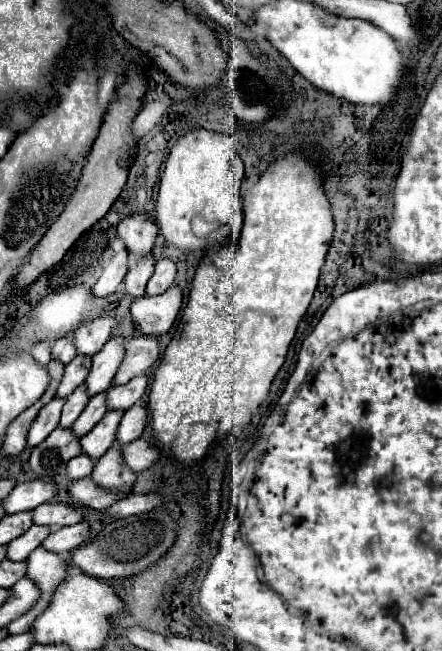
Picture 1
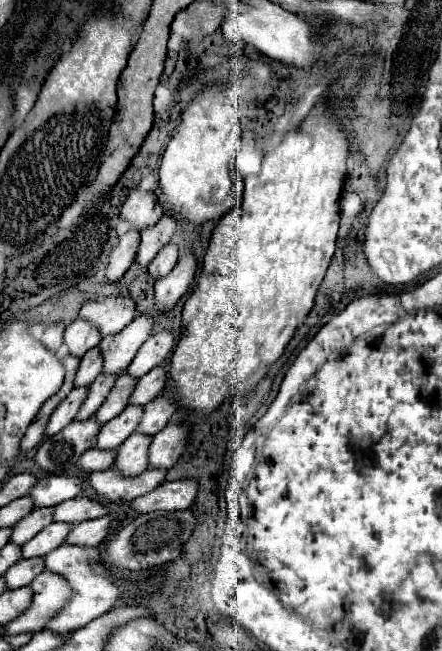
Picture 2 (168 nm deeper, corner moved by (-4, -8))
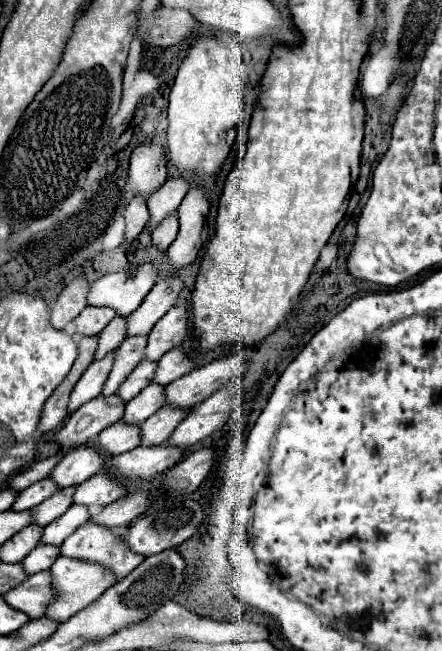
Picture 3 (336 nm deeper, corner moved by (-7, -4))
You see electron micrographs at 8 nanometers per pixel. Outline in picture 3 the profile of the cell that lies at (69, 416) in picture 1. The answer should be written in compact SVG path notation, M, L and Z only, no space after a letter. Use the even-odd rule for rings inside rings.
M128 337L122 341L122 345L114 351L114 365L112 371L102 387L102 397L110 397L118 391L118 387L124 383L124 379L132 373L132 369L142 361L146 347L146 337Z

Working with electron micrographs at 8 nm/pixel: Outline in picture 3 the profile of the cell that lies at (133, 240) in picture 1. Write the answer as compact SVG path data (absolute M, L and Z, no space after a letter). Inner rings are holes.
M140 145L134 149L130 157L130 173L128 173L128 183L130 191L134 197L142 197L148 201L160 185L164 185L164 179L168 177L166 173L166 157L162 149L156 145Z

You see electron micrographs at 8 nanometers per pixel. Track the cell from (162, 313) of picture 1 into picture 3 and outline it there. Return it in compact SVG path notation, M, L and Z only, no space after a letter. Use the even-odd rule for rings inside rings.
M192 187L186 193L186 197L178 209L178 217L180 217L178 237L166 253L168 265L172 267L172 271L188 267L196 261L198 251L202 249L202 243L208 237L208 231L204 227L206 215L208 215L206 193L200 187Z

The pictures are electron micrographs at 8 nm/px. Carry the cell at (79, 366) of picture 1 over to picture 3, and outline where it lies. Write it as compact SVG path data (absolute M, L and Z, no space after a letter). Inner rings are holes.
M116 317L112 323L108 323L104 327L104 331L98 335L98 349L94 353L94 359L106 357L108 353L116 351L120 347L120 343L124 341L124 329L126 329L124 317Z

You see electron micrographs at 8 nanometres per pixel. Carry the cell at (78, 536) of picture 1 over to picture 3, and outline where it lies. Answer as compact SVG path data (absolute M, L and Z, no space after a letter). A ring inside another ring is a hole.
M134 493L128 497L122 497L118 501L114 501L108 507L102 507L100 513L92 515L88 519L88 523L96 523L96 525L104 525L108 529L114 527L126 527L130 525L138 515L142 515L148 507L148 497L144 493Z

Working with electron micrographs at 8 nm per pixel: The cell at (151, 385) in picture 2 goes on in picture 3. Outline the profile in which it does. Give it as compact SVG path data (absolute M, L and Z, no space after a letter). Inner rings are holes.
M176 347L172 351L168 351L160 361L158 361L158 369L154 373L152 383L156 385L170 385L174 379L180 379L182 375L190 373L194 369L194 359L190 355L184 353L182 347Z

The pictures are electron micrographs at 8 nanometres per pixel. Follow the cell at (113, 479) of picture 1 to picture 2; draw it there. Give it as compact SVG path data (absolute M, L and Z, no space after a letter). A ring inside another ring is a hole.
M133 433L129 435L121 447L117 449L117 457L115 457L115 469L121 471L123 475L135 477L139 473L145 471L147 463L149 463L149 445L151 445L153 437L151 435L143 435L143 433Z

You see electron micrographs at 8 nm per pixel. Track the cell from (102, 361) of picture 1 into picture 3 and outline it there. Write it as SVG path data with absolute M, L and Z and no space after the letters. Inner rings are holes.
M164 277L158 281L152 291L146 295L142 305L126 317L126 337L138 337L138 335L148 335L152 327L162 319L168 309L176 305L176 297L182 289L182 281L178 277Z

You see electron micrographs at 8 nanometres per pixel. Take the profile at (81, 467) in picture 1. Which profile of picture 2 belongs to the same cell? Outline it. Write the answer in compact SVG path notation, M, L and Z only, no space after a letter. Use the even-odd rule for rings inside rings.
M89 449L81 455L81 461L79 461L79 467L85 471L85 473L93 473L93 471L103 471L103 469L109 469L115 461L115 451L105 451L105 449Z

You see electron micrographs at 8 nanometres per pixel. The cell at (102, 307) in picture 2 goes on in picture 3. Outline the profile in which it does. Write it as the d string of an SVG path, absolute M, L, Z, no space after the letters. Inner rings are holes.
M140 265L134 275L130 271L110 273L94 281L88 291L88 305L110 307L116 315L134 313L158 279L154 265Z

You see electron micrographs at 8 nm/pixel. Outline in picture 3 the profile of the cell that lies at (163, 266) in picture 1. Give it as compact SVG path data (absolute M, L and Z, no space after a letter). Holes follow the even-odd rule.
M176 215L166 217L166 219L152 231L152 245L154 245L158 251L166 253L168 247L172 245L172 241L176 239L176 235L178 235L178 217L176 217Z

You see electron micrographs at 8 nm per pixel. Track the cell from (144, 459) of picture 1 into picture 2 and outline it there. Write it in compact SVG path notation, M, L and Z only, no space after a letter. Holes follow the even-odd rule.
M169 423L153 437L149 447L149 465L169 469L183 455L189 439L187 423Z

